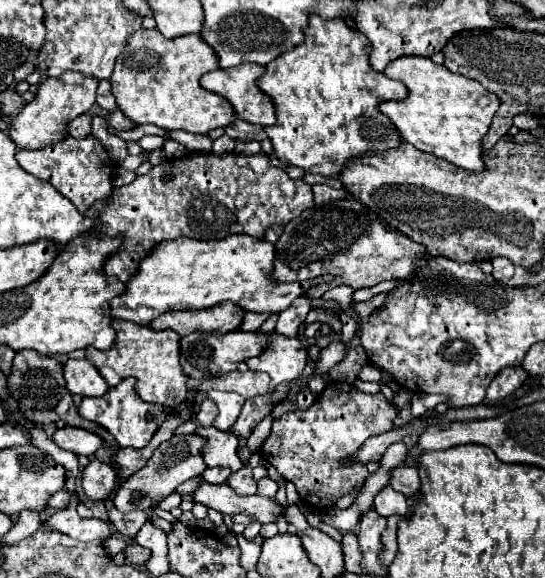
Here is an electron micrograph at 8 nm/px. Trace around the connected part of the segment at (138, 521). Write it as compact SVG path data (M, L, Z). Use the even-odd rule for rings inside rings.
M111 508L107 512L107 516L109 516L109 522L115 526L115 530L119 534L123 534L125 538L133 538L139 532L139 528L149 520L143 510L135 510L135 512L123 514L117 508Z

